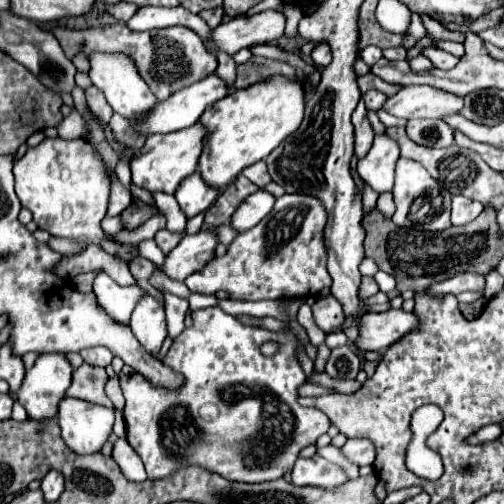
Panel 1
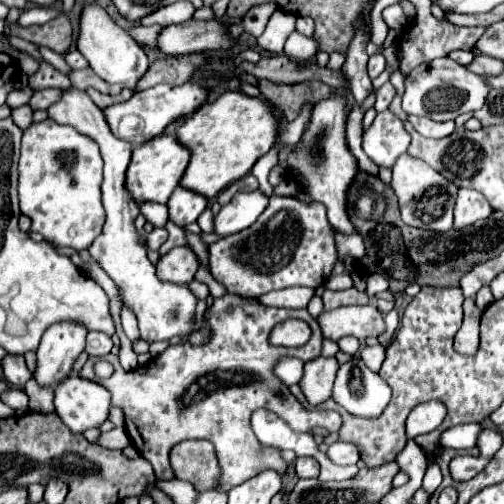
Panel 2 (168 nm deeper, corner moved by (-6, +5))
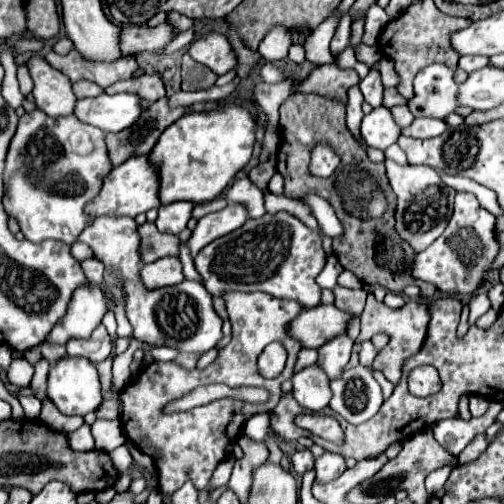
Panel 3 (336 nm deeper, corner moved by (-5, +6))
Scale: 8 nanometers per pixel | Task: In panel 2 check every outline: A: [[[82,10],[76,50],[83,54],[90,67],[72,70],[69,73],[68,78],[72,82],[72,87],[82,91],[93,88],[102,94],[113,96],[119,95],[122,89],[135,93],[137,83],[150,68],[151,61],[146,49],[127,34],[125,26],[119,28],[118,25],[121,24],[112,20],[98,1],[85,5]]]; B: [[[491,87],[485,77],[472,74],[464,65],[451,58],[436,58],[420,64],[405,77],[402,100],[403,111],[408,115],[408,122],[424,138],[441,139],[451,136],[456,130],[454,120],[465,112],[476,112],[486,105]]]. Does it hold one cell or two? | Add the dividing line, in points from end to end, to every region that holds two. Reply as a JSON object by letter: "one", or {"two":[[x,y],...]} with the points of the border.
{"A":{"two":[[90,66],[103,80],[112,84],[118,84],[122,88]]},"B":{"two":[[408,115],[426,116],[431,120],[453,121]]}}

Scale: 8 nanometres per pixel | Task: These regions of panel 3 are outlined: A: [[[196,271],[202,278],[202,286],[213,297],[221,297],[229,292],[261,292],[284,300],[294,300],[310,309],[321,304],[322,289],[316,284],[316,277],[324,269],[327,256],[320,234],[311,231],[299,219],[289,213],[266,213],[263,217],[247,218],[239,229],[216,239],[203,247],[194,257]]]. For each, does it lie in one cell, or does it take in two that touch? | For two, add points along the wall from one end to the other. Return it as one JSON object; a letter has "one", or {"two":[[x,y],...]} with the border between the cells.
{"A":"one"}

